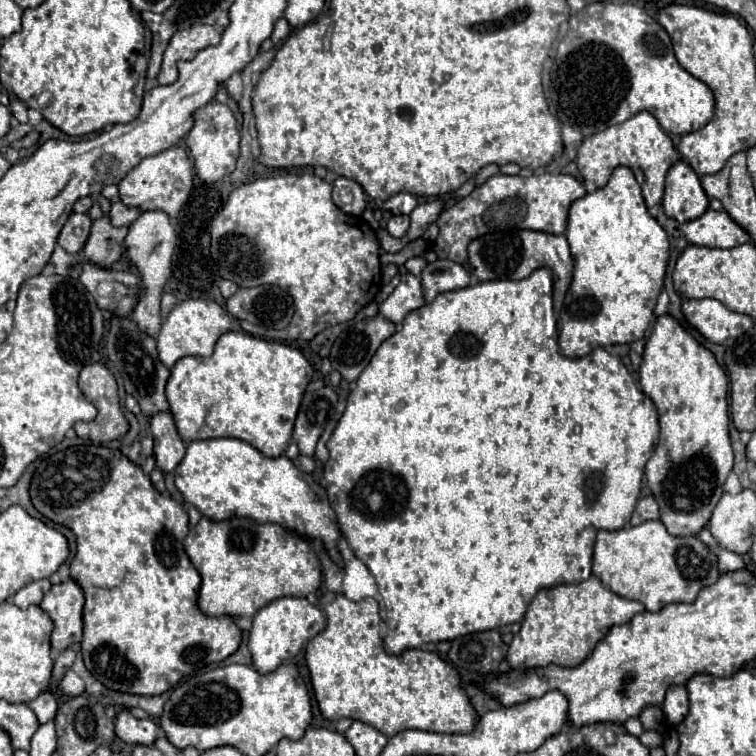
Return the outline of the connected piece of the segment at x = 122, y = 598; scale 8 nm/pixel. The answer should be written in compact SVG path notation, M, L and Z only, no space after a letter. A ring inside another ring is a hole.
M76 445L76 447L68 447L64 451L56 451L52 455L48 455L44 461L40 461L32 483L30 483L30 499L32 505L50 521L60 523L64 527L68 527L74 535L76 535L76 555L70 563L70 577L80 585L82 593L84 593L84 611L82 611L82 621L84 621L84 637L82 637L82 655L84 655L84 663L86 669L100 681L104 683L108 689L114 691L126 691L126 693L138 693L138 695L160 695L164 691L168 691L170 687L174 687L182 677L194 673L196 669L200 669L202 665L210 665L210 663L218 663L222 659L226 659L228 655L232 655L240 641L242 641L242 633L240 629L234 625L232 617L208 617L204 615L196 601L198 601L198 589L200 589L200 575L194 569L194 565L190 563L188 555L184 553L182 541L188 533L188 513L184 511L184 507L174 501L172 497L164 497L160 495L150 477L142 473L142 469L138 465L134 465L128 457L124 457L120 451L102 447L102 445Z

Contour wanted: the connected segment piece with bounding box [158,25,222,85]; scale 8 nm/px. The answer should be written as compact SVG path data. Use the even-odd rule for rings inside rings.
M194 25L182 31L176 31L164 51L162 71L158 75L160 85L170 85L178 79L178 61L194 59L200 49L220 43L220 29L212 25Z

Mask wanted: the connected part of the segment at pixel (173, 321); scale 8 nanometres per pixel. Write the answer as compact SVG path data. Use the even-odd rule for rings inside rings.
M186 299L178 303L168 319L164 321L158 337L156 337L156 347L158 347L158 359L170 369L178 359L196 355L196 357L210 357L214 351L214 345L218 337L226 331L232 329L232 317L226 309L222 309L216 301L206 301L206 299Z

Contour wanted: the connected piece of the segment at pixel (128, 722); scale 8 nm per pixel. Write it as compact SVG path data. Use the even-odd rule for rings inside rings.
M122 709L114 719L116 735L132 745L152 745L158 725L152 719L136 719L130 709Z

